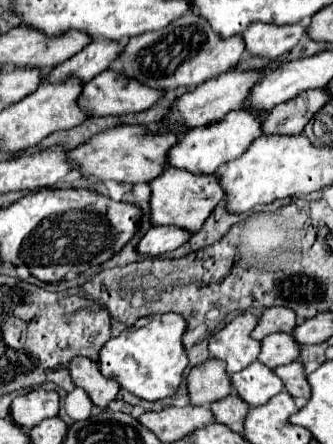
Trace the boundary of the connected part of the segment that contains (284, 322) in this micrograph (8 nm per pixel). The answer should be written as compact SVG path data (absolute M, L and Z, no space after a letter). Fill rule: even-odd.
M277 306L277 308L269 308L263 312L263 316L259 318L259 326L251 332L253 338L263 340L265 336L273 334L273 332L261 332L261 330L281 330L281 332L291 332L297 326L297 316L291 308L285 306Z

